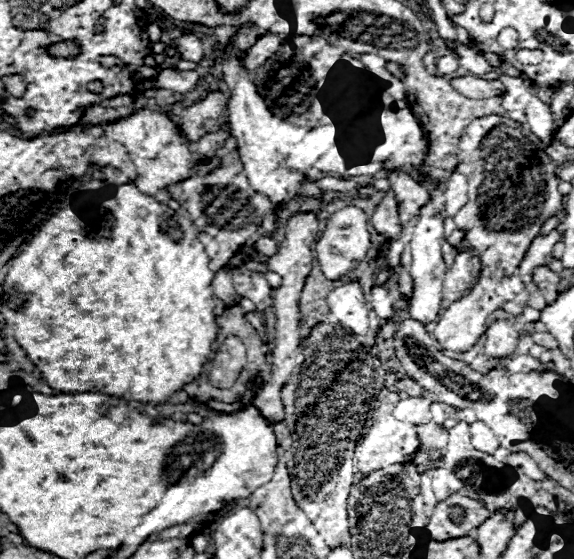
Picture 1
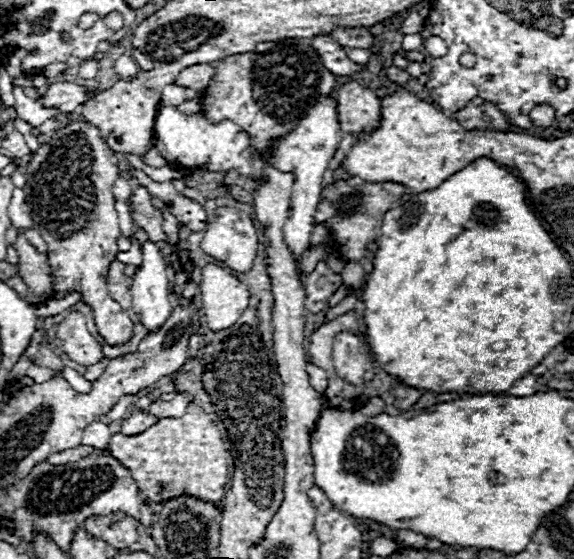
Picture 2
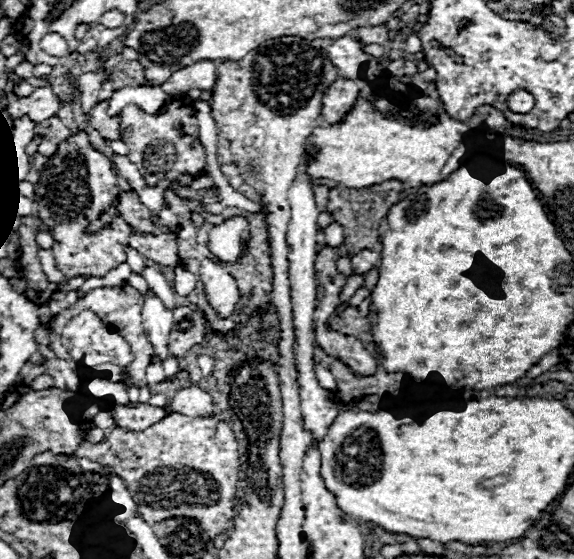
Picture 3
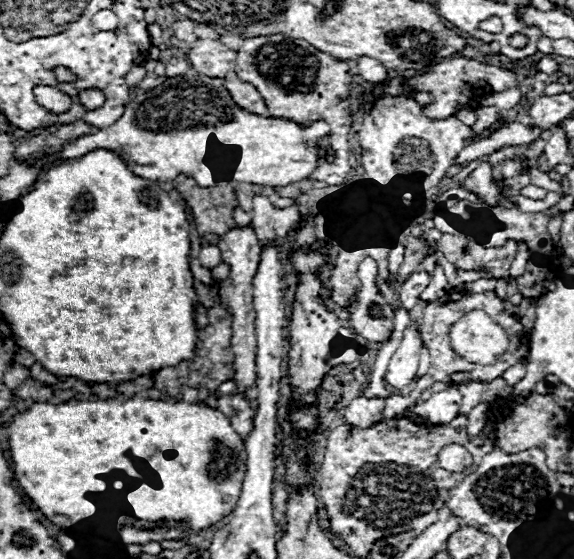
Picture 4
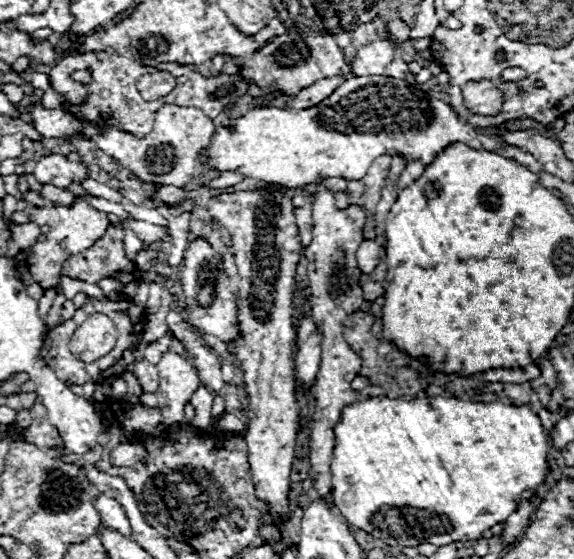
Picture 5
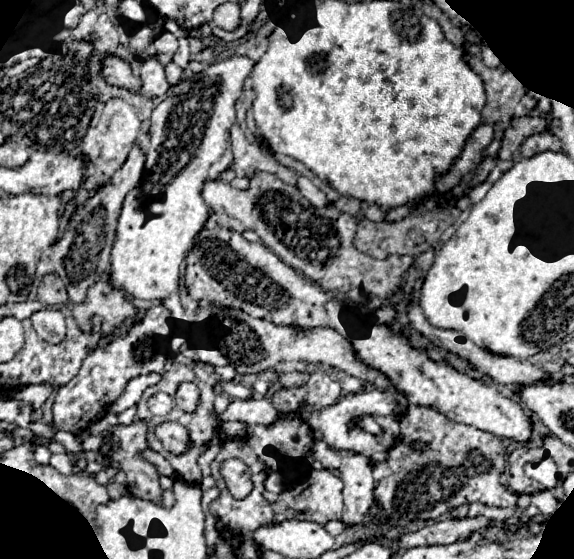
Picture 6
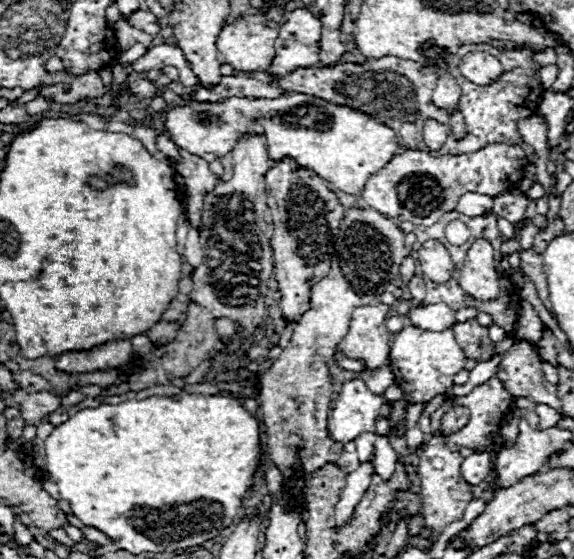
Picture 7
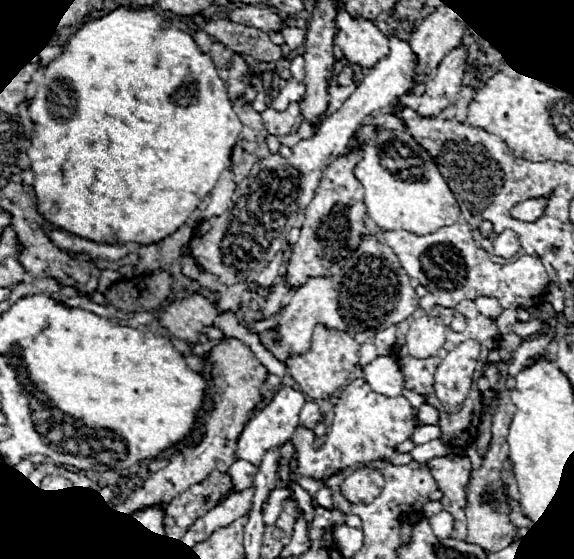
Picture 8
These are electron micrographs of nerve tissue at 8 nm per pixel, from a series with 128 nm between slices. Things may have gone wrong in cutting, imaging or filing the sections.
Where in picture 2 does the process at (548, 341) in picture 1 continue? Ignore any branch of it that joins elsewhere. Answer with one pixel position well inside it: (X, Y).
(39, 353)

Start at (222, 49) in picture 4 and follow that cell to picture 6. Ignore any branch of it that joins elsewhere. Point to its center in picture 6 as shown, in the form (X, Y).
(155, 84)

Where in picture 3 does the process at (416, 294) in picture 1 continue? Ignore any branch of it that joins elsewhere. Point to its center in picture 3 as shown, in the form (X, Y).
(158, 320)

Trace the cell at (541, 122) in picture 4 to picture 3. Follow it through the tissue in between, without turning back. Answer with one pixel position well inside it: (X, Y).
(43, 105)

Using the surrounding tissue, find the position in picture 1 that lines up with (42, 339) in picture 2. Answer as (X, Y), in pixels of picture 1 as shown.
(531, 339)

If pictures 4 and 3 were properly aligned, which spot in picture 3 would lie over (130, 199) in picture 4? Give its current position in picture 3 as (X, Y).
(443, 199)

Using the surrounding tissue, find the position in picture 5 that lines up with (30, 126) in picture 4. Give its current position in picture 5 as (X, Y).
(543, 126)

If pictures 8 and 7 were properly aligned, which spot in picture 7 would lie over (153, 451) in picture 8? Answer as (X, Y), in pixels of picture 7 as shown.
(254, 494)

